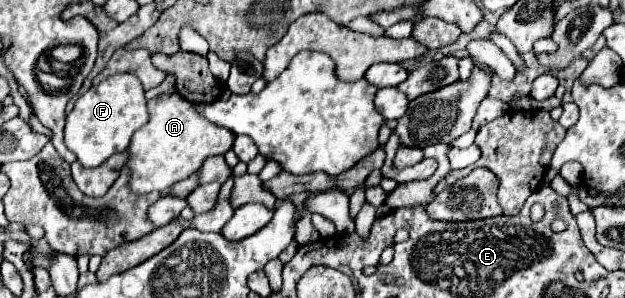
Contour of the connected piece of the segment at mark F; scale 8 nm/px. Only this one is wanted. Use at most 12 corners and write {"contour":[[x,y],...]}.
{"contour":[[132,73],[92,85],[64,143],[86,169],[128,149],[148,121]]}

